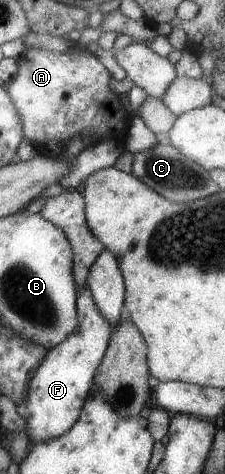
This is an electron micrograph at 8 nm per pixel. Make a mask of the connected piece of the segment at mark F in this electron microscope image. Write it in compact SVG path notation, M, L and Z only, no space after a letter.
M85 285L76 300L76 329L60 345L51 348L45 360L41 360L30 380L30 393L16 407L18 415L25 421L31 446L56 439L77 423L81 409L90 397L93 379L104 359L112 331L111 325L95 308Z

